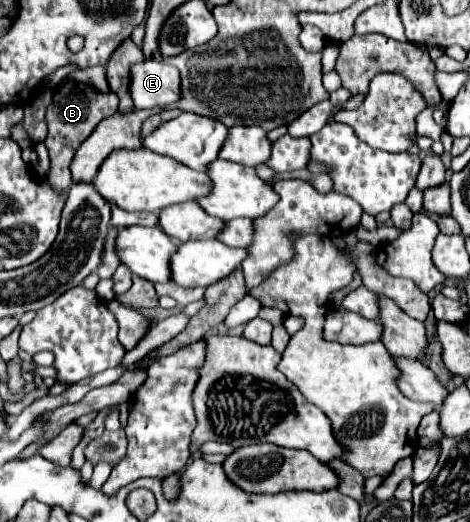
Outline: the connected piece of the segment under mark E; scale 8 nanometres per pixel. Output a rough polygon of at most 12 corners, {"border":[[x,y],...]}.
{"border":[[163,61],[131,67],[137,109],[175,105],[179,69]]}

